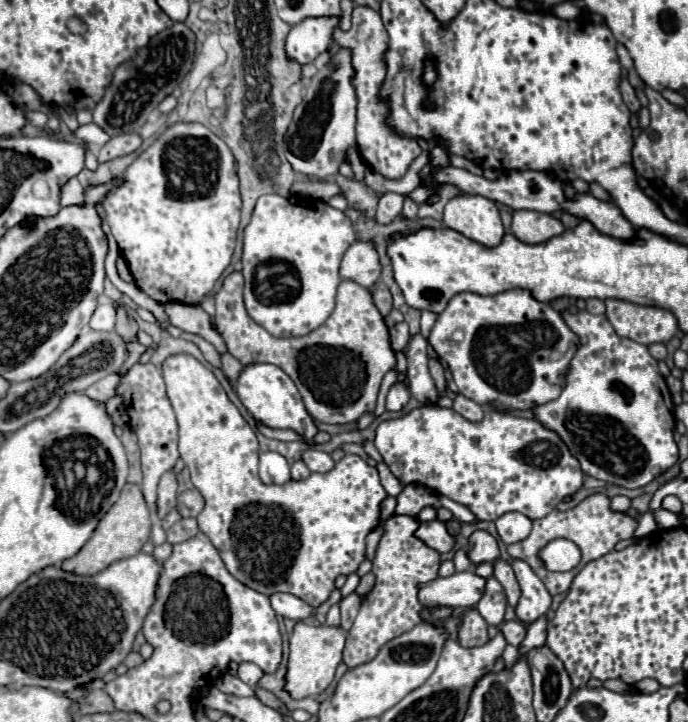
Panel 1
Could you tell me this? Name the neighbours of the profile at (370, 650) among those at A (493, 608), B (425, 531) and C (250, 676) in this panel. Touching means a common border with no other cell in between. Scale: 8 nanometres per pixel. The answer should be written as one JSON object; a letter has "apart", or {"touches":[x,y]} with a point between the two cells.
{"A":"apart","B":{"touches":[424,542]},"C":"apart"}

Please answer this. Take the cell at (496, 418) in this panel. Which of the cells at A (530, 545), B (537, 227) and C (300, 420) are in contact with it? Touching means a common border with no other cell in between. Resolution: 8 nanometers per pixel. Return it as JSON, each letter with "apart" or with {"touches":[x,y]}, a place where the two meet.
{"A":{"touches":[544,516]},"B":"apart","C":"apart"}

